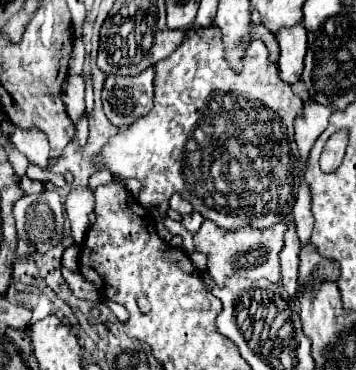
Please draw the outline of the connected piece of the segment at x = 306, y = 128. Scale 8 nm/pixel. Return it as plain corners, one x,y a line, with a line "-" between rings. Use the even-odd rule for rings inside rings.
310,98
304,100
304,108
300,110
300,114
294,120
296,144
298,144
298,150
300,150
302,168
308,162
308,152
312,150
312,144
316,142
316,138
328,126
330,114
332,114
332,108
324,108
320,102
310,100

